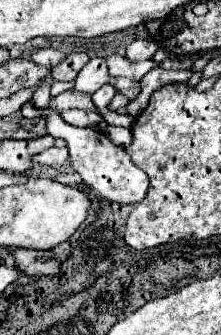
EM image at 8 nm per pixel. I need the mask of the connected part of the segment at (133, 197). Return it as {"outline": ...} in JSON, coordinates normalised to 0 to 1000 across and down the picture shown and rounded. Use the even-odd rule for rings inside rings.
{"outline":[[[204,227],[158,275],[149,275],[149,316],[186,334],[186,346],[213,358],[213,400],[249,406],[249,412],[285,412],[303,418],[303,442],[312,448],[312,478],[330,507],[376,531],[376,543],[421,561],[448,585],[466,585],[493,603],[529,603],[529,609],[620,609],[629,597],[647,597],[656,573],[665,573],[665,519],[620,501],[593,472],[575,466],[575,454],[548,436],[520,436],[475,394],[430,388],[430,382],[348,382],[303,370],[258,334],[240,334],[222,322],[231,304],[231,227]]]}

